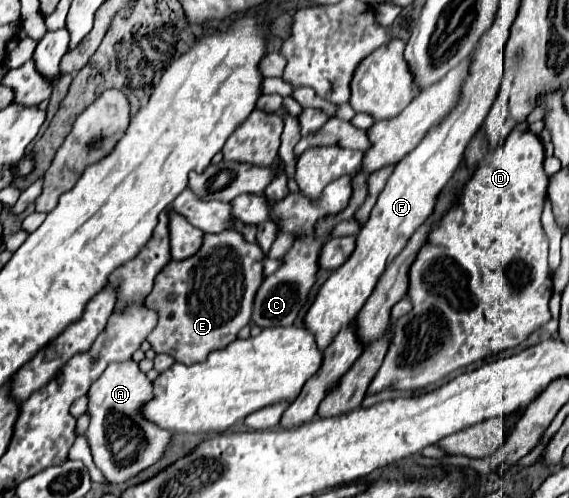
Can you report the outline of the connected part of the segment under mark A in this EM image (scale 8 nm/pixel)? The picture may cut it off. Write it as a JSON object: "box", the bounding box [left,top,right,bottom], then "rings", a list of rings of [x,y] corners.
{"box":[86,360,170,482],"rings":[[[134,360],[108,364],[104,374],[100,374],[90,386],[88,396],[88,412],[92,420],[86,436],[90,440],[94,464],[104,472],[108,482],[126,482],[162,458],[164,448],[170,442],[170,432],[140,416],[140,406],[152,398],[152,382],[140,372]]]}

